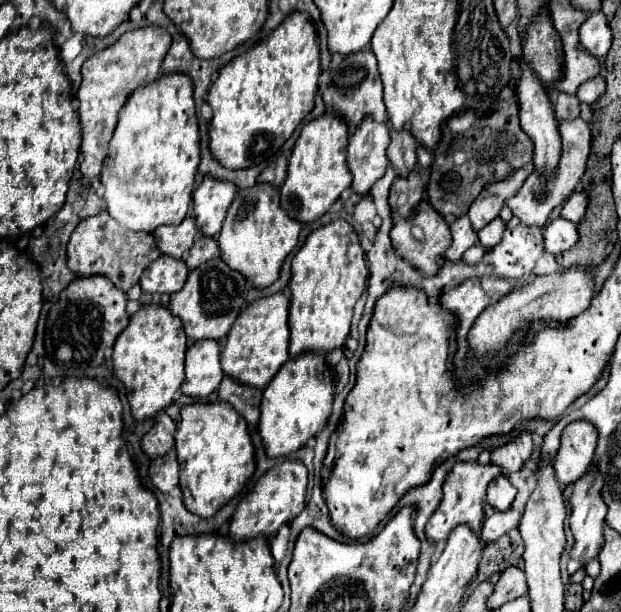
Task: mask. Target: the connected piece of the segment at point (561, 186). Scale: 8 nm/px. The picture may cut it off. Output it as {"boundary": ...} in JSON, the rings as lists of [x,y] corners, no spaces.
{"boundary":[[[577,117],[573,121],[563,121],[559,125],[559,133],[561,133],[561,161],[559,161],[559,169],[555,169],[555,177],[551,177],[551,181],[543,181],[543,177],[535,177],[535,171],[533,171],[523,181],[519,191],[505,201],[505,205],[511,207],[513,215],[523,225],[543,227],[547,223],[551,211],[557,205],[561,205],[577,189],[577,185],[585,173],[585,163],[587,163],[587,157],[591,153],[591,129],[589,129],[589,125],[581,117]]]}

